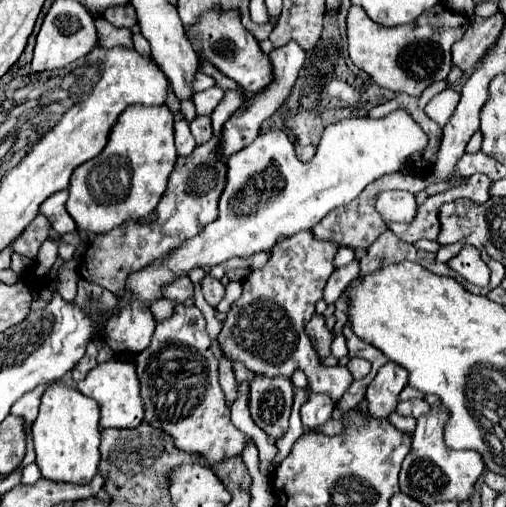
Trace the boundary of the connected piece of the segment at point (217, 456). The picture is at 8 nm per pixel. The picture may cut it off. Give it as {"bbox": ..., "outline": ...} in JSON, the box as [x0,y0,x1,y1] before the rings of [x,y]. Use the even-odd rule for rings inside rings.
{"bbox":[137,306,247,464],"outline":[[[177,306],[173,318],[157,322],[151,346],[137,356],[137,374],[147,408],[147,424],[169,432],[181,450],[203,454],[207,464],[215,464],[227,456],[241,454],[247,442],[247,436],[231,424],[229,408],[225,408],[225,394],[219,386],[217,366],[219,364],[211,352],[211,340],[205,330],[205,318],[197,306]]]}

